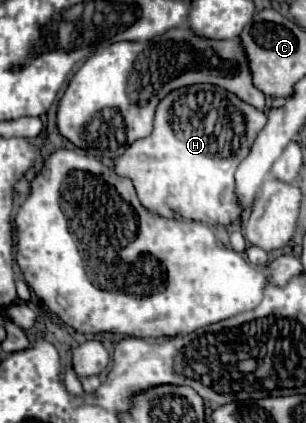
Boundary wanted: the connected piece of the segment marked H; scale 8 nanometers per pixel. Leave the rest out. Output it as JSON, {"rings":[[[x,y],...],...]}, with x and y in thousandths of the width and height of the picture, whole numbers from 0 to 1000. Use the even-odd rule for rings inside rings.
{"rings":[[[637,199],[565,213],[539,227],[507,270],[507,303],[487,326],[435,336],[402,369],[376,378],[376,407],[435,426],[454,473],[474,492],[520,511],[592,511],[605,520],[650,520],[670,530],[761,530],[794,511],[794,487],[775,478],[768,454],[768,402],[781,383],[814,364],[846,307],[866,298],[873,274],[859,260],[801,246],[755,217],[690,199]]]}

